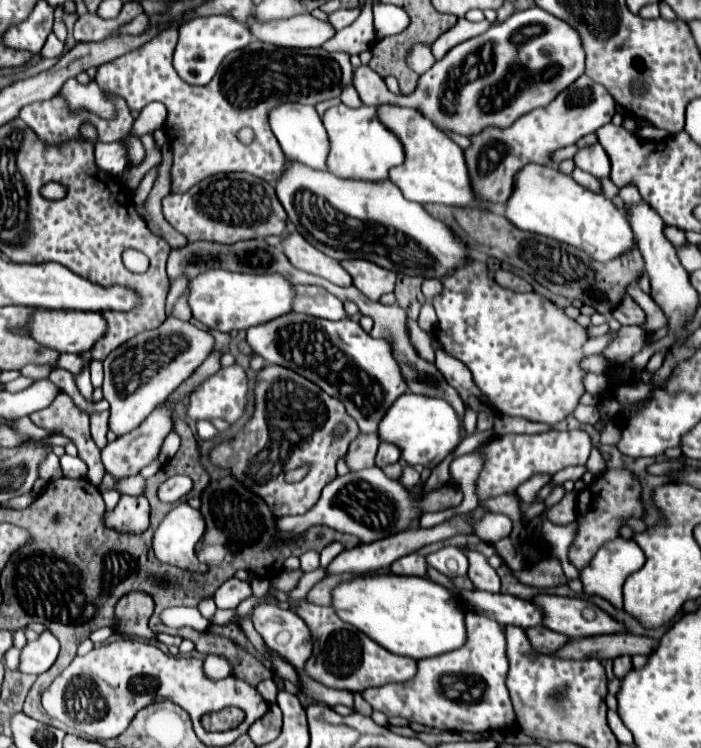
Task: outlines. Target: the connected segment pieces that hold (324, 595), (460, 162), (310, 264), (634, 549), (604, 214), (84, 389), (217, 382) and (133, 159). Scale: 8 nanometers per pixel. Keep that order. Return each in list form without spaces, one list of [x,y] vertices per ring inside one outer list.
[[[356,574],[330,576],[330,578],[326,578],[324,582],[318,582],[302,600],[312,602],[312,604],[316,604],[316,606],[330,606],[330,590],[332,590],[338,582],[344,582],[344,578],[350,578],[350,576],[356,576]]]
[[[380,104],[380,120],[384,122],[384,126],[388,126],[388,130],[396,132],[404,144],[404,162],[388,172],[388,180],[400,188],[404,198],[418,204],[434,202],[448,206],[488,208],[488,204],[478,204],[478,200],[474,198],[462,148],[454,144],[446,134],[440,134],[440,130],[428,118],[424,118],[414,108]]]
[[[298,232],[290,234],[282,242],[282,250],[298,270],[322,276],[336,286],[352,286],[352,276],[342,268],[342,264],[336,258],[324,256],[310,242],[306,242]]]
[[[624,538],[610,540],[596,552],[592,562],[580,572],[584,592],[590,596],[600,596],[600,598],[608,600],[612,606],[622,608],[622,584],[626,582],[626,578],[630,574],[640,570],[644,566],[644,562],[646,562],[644,552],[640,550],[640,546],[634,540],[624,540]]]
[[[528,164],[516,174],[514,192],[506,204],[506,218],[520,230],[572,244],[596,262],[608,262],[634,246],[634,232],[626,216],[602,194],[580,186],[556,166]]]
[[[84,366],[84,368],[80,370],[80,374],[74,376],[74,380],[76,380],[76,388],[78,388],[78,392],[82,394],[82,398],[84,398],[86,402],[94,402],[94,400],[92,400],[94,388],[92,388],[92,382],[90,382],[90,368]]]
[[[238,364],[222,368],[190,394],[188,416],[194,420],[222,418],[226,422],[236,422],[246,406],[246,390],[246,374]]]
[[[128,138],[128,162],[138,164],[144,158],[144,146],[138,138]]]

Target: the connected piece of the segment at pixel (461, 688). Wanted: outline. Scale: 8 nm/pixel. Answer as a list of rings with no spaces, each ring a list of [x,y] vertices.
[[[466,612],[466,630],[468,642],[460,650],[452,650],[448,654],[438,654],[432,658],[418,660],[416,676],[408,682],[400,684],[384,684],[380,688],[368,688],[362,696],[374,710],[380,710],[386,716],[400,716],[408,722],[416,722],[430,728],[444,728],[450,732],[488,732],[488,730],[514,730],[516,716],[510,704],[508,688],[506,688],[506,672],[508,672],[508,658],[506,658],[506,640],[504,628],[476,612]]]

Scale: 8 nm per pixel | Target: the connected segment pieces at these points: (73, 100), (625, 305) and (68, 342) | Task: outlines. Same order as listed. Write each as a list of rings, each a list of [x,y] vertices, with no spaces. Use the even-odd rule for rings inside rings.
[[[70,78],[62,86],[62,96],[70,104],[70,110],[86,108],[106,120],[114,118],[114,104],[106,98],[106,92],[98,88],[96,82],[90,82],[88,86],[82,86],[76,78]]]
[[[626,294],[624,296],[624,302],[620,302],[620,306],[616,310],[612,310],[612,316],[622,324],[622,326],[638,326],[644,322],[644,312],[642,308]]]
[[[34,308],[32,312],[32,322],[20,334],[28,334],[32,340],[40,342],[40,346],[48,346],[50,350],[56,352],[84,352],[90,350],[92,344],[102,338],[106,332],[106,322],[98,312],[84,312],[84,310],[44,310],[44,308]]]

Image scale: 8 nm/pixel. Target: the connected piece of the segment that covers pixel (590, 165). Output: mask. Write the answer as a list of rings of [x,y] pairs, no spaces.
[[[592,144],[586,148],[580,148],[574,156],[574,162],[584,172],[590,172],[596,178],[610,176],[610,160],[608,154],[604,154],[604,148],[600,144]]]

